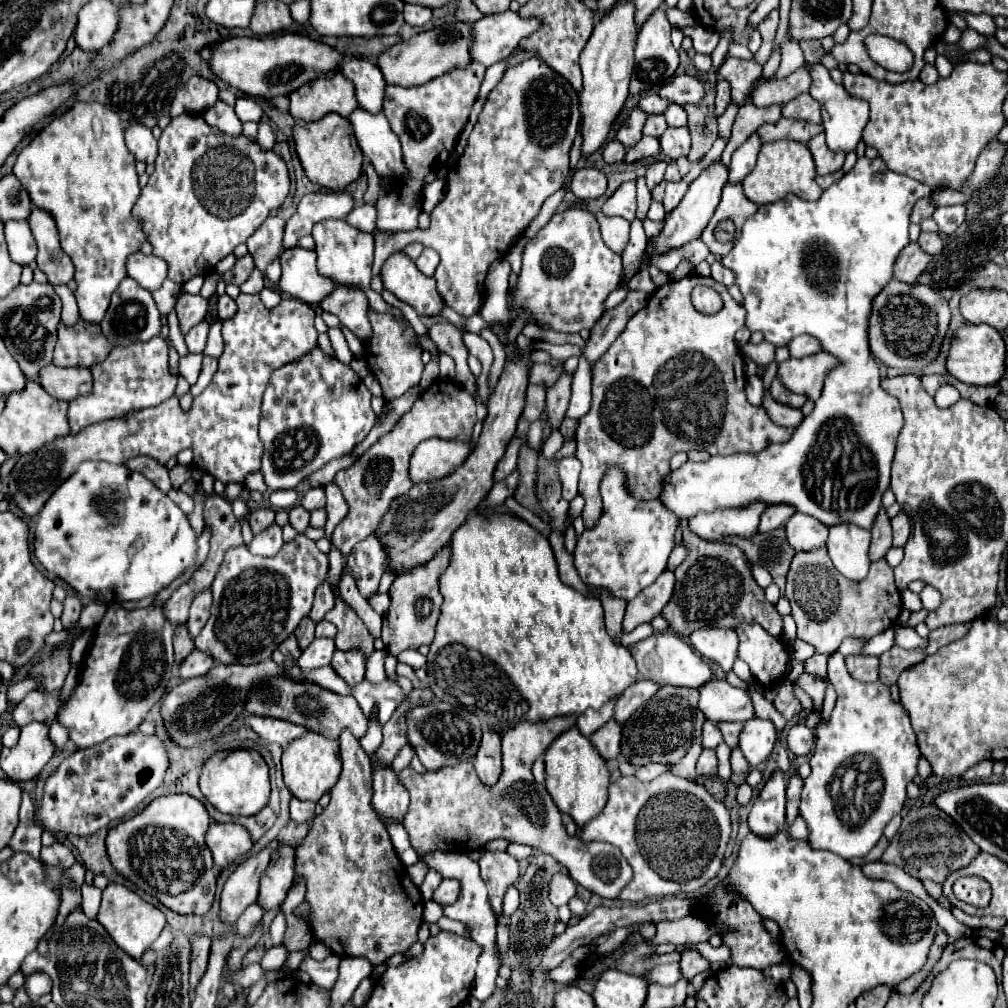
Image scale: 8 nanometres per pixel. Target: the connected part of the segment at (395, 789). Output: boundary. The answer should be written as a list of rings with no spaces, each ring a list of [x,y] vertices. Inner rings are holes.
[[[376,766],[374,770],[372,806],[382,820],[402,820],[408,810],[408,790],[390,766]]]

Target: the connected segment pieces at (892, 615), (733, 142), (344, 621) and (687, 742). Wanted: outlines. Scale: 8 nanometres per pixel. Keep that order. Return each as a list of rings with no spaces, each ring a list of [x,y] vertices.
[[[816,548],[808,552],[796,552],[790,564],[788,572],[788,582],[786,582],[786,598],[790,600],[792,606],[792,618],[798,626],[798,638],[812,644],[816,652],[820,654],[832,654],[838,650],[840,642],[848,636],[852,638],[872,638],[880,634],[882,630],[890,628],[902,610],[902,600],[900,592],[896,590],[894,584],[894,572],[886,560],[878,560],[870,564],[870,572],[862,582],[848,582],[834,566],[832,560],[828,558],[826,548]]]
[[[752,102],[741,106],[732,126],[732,136],[722,152],[722,162],[728,166],[732,152],[738,150],[762,124],[775,123],[782,118],[782,106],[783,104],[757,108]]]
[[[342,598],[336,600],[336,606],[324,616],[324,620],[332,622],[338,628],[336,634],[336,648],[338,650],[360,650],[364,660],[370,658],[374,650],[374,638],[366,630],[364,622],[356,616],[356,612],[344,604]]]
[[[662,686],[644,706],[640,706],[628,722],[622,726],[620,750],[624,758],[634,766],[644,766],[648,762],[676,764],[684,758],[688,748],[702,734],[704,714],[698,708],[698,690]]]

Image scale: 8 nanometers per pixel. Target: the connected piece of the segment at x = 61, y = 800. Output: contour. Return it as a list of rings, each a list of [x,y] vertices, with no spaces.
[[[132,732],[108,738],[90,748],[76,750],[44,782],[44,796],[34,812],[34,824],[62,834],[94,834],[114,820],[122,820],[152,790],[156,790],[168,770],[168,756],[156,736]]]

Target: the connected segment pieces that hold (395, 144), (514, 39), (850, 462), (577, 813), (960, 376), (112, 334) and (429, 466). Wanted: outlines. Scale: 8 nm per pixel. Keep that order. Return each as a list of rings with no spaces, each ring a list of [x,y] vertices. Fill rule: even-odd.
[[[358,108],[356,114],[350,114],[348,120],[354,126],[358,146],[362,148],[364,156],[370,158],[382,178],[402,180],[408,176],[408,168],[402,160],[400,140],[390,130],[384,114],[374,116]]]
[[[512,10],[484,16],[474,22],[474,44],[470,46],[470,54],[476,62],[492,66],[504,60],[522,38],[530,36],[540,26],[540,18],[522,18]]]
[[[866,156],[858,158],[858,162],[854,164],[854,168],[850,172],[846,172],[838,182],[834,182],[828,190],[824,190],[822,198],[816,200],[816,202],[808,202],[808,200],[802,200],[794,194],[788,194],[784,200],[778,200],[778,202],[772,202],[768,206],[760,206],[758,212],[754,214],[754,218],[748,218],[748,222],[744,224],[742,228],[742,234],[740,238],[736,240],[736,246],[732,248],[730,254],[726,254],[722,258],[722,264],[726,268],[730,268],[734,274],[736,274],[736,284],[738,288],[742,290],[742,296],[744,296],[744,308],[746,308],[746,326],[752,330],[752,332],[762,332],[764,334],[764,340],[772,342],[774,346],[786,346],[788,340],[792,340],[792,336],[798,336],[798,334],[810,334],[814,336],[820,344],[822,344],[822,350],[826,350],[828,354],[836,356],[838,358],[838,366],[828,370],[826,374],[826,380],[824,380],[824,388],[822,388],[822,396],[816,400],[816,406],[814,410],[802,420],[802,424],[796,428],[794,436],[784,442],[784,444],[770,444],[766,446],[764,450],[760,452],[738,452],[738,454],[730,454],[730,456],[712,456],[708,462],[686,462],[680,470],[672,472],[666,482],[664,482],[664,490],[660,494],[660,502],[672,510],[680,520],[684,518],[692,518],[694,514],[698,512],[712,512],[716,508],[746,508],[754,502],[762,502],[766,506],[774,506],[774,504],[792,504],[796,508],[796,512],[802,512],[802,514],[810,514],[814,516],[816,520],[820,520],[824,526],[836,526],[836,524],[856,524],[864,530],[870,530],[872,528],[872,522],[878,514],[878,510],[882,508],[882,494],[888,490],[890,486],[890,466],[892,466],[892,458],[894,458],[894,448],[896,448],[896,438],[900,434],[900,428],[904,424],[904,418],[902,418],[902,410],[900,410],[900,404],[894,396],[890,396],[888,392],[882,390],[880,386],[880,370],[878,370],[878,364],[870,352],[870,346],[868,346],[868,320],[870,320],[870,310],[872,310],[872,300],[876,298],[876,294],[882,292],[882,288],[892,280],[892,266],[894,266],[894,260],[896,256],[900,254],[900,250],[910,242],[908,240],[908,226],[910,226],[910,212],[912,212],[912,206],[920,200],[920,198],[928,198],[928,194],[932,194],[932,190],[922,184],[922,182],[916,182],[914,178],[910,176],[904,176],[904,174],[898,174],[898,172],[892,172],[884,160],[878,156],[874,160],[868,160]]]
[[[576,726],[562,732],[556,738],[556,742],[552,742],[550,748],[546,750],[544,764],[546,764],[546,790],[550,792],[552,800],[564,814],[570,814],[578,826],[584,826],[590,818],[600,814],[600,810],[608,800],[610,776],[604,758],[600,758],[590,738],[582,736],[580,730],[576,730]]]
[[[962,326],[954,340],[952,348],[946,360],[948,374],[952,374],[956,380],[972,386],[994,386],[1000,382],[1006,370],[1006,344],[998,330],[992,330],[990,326]]]
[[[124,278],[118,286],[118,290],[112,294],[112,302],[108,308],[108,314],[100,322],[104,336],[112,346],[126,346],[128,342],[138,342],[138,340],[148,340],[156,334],[160,334],[160,312],[156,308],[156,302],[152,300],[150,292],[142,288],[136,280]]]
[[[430,438],[420,442],[410,458],[412,482],[432,482],[452,474],[460,464],[464,464],[472,448],[472,442],[462,442],[458,438]]]

